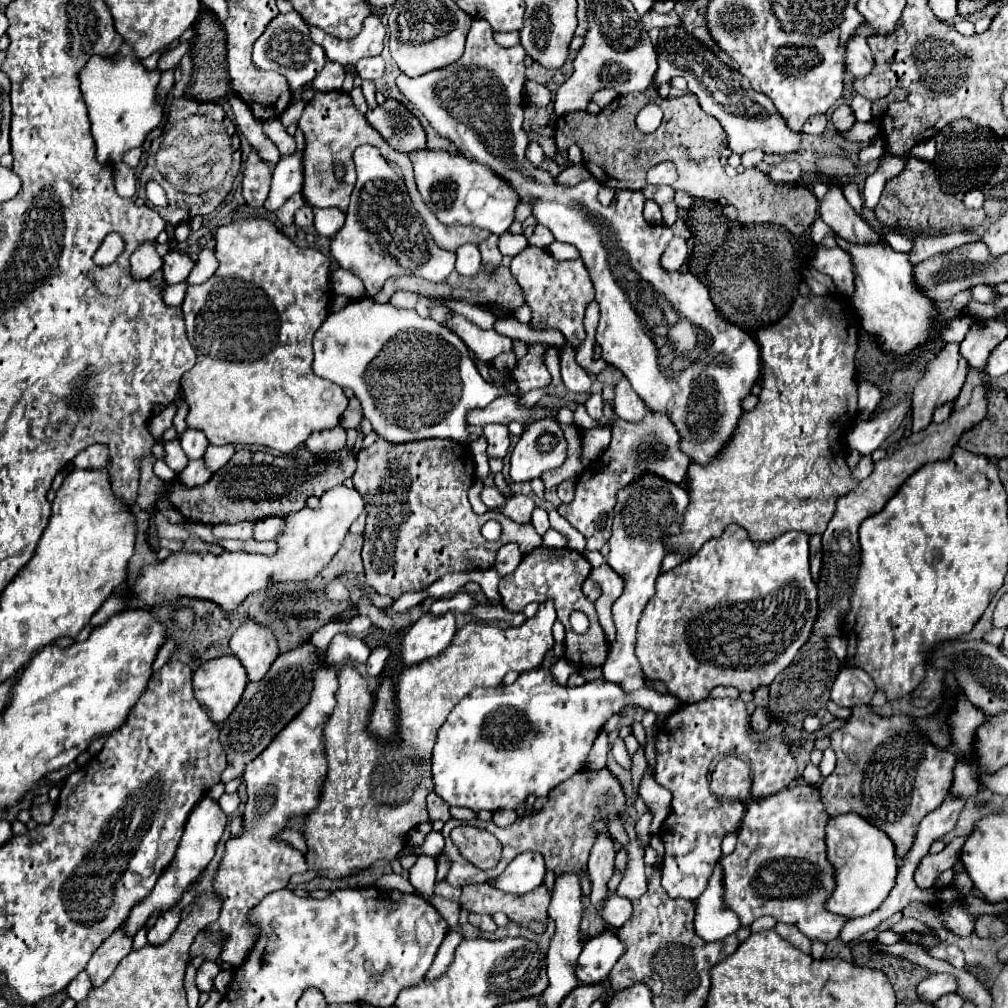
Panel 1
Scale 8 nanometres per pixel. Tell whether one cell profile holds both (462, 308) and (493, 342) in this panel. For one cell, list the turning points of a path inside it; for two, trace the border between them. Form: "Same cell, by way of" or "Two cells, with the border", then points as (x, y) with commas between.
Two cells, with the border (455, 314), (462, 315), (462, 317), (465, 317), (468, 321), (482, 329), (488, 330), (492, 328)

